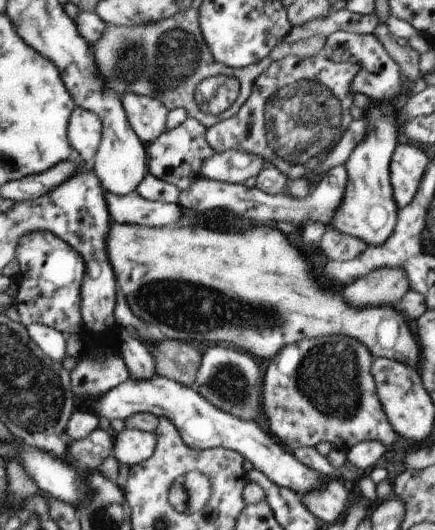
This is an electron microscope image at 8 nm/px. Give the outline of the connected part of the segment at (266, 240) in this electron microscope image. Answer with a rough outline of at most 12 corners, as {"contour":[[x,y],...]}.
{"contour":[[112,219],[132,315],[267,363],[342,333],[418,369],[404,315],[326,295],[276,229]]}

